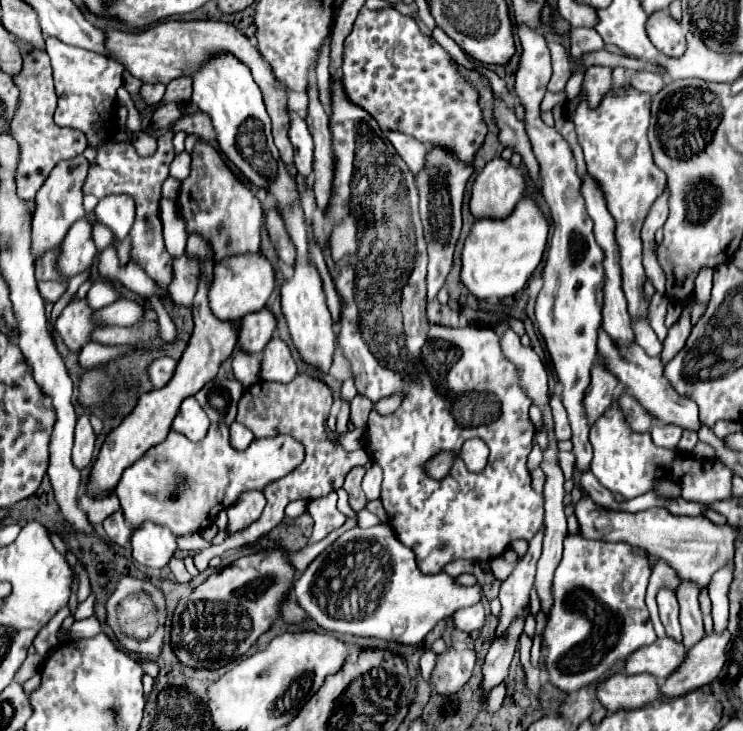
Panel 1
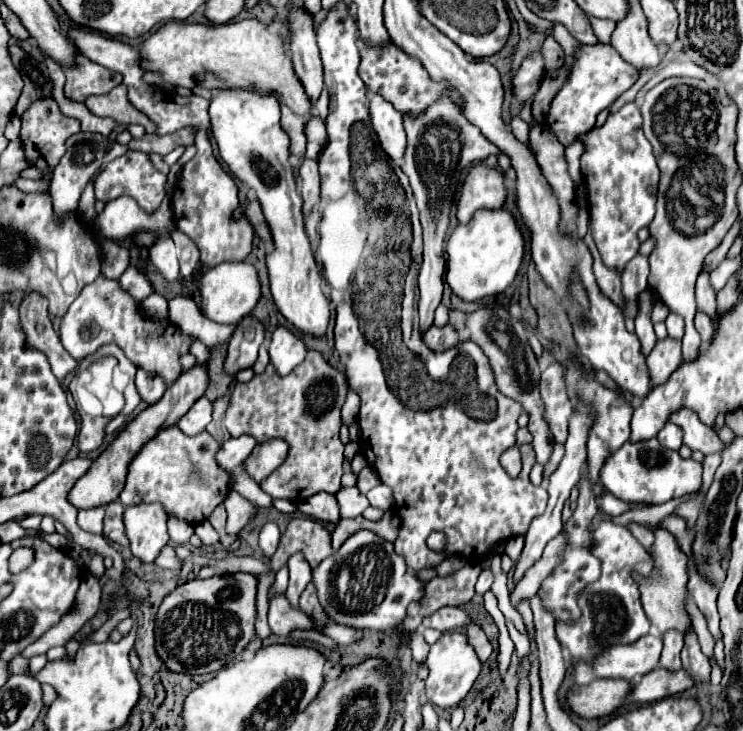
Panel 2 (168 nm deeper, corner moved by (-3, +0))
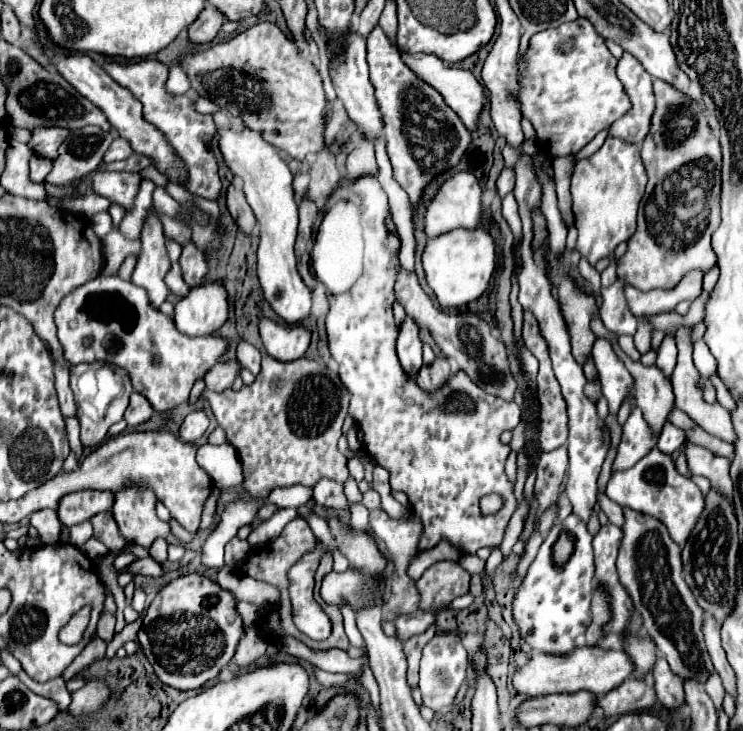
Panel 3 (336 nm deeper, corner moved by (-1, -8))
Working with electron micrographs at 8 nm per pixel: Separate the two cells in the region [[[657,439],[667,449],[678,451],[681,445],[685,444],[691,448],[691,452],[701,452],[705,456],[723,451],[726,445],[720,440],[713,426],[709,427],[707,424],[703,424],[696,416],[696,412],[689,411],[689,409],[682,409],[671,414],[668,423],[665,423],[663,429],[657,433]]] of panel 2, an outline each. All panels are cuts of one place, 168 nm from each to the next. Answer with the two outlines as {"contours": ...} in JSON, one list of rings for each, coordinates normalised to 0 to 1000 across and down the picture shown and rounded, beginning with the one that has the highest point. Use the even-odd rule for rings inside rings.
{"contours":[[[[918,560],[903,566],[899,577],[911,580],[919,587],[918,607],[927,610],[930,618],[943,618],[949,624],[974,616],[977,609],[962,591],[960,583],[946,580],[937,564]]],[[[895,579],[892,587],[884,592],[884,601],[892,611],[913,617],[918,609],[919,587],[908,579]]]]}

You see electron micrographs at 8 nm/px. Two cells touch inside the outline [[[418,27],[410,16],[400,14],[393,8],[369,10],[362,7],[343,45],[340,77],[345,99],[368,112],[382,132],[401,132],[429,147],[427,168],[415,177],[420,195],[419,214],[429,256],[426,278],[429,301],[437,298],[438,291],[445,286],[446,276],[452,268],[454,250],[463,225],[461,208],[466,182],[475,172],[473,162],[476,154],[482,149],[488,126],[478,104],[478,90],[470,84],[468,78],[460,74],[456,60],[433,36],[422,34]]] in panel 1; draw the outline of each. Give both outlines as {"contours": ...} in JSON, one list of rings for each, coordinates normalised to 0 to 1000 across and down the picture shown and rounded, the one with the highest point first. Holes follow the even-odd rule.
{"contours":[[[[487,10],[462,62],[458,105],[464,135],[495,153],[514,181],[540,181],[575,201],[604,208],[620,224],[637,226],[657,183],[657,172],[643,142],[643,123],[619,101],[614,82],[583,49],[568,47],[563,37],[552,22],[538,19],[529,11],[497,14]]],[[[577,201],[575,230],[571,230],[571,234],[559,242],[565,267],[564,293],[577,350],[573,380],[575,412],[588,408],[590,398],[599,391],[600,378],[608,367],[611,342],[623,308],[620,298],[622,272],[627,249],[638,235],[637,226],[620,224],[611,212],[604,212],[604,208]]]]}

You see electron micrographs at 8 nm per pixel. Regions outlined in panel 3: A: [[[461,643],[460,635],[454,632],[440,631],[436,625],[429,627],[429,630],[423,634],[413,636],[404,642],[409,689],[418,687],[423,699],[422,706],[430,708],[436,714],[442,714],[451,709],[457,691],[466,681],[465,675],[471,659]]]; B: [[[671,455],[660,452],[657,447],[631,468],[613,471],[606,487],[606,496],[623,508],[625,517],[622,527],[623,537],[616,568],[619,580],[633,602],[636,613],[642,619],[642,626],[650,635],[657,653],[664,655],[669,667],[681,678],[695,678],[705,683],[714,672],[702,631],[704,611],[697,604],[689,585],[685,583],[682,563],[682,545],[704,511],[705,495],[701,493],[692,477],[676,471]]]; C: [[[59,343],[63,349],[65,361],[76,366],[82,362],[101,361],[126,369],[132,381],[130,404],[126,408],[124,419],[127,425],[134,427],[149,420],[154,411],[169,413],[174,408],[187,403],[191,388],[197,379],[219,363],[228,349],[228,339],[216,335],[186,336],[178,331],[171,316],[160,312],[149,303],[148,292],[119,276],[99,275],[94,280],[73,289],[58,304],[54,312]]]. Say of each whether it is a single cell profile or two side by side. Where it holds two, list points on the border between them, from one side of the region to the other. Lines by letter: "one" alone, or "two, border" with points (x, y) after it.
A: two, border (438, 629), (422, 648), (419, 660), (418, 686)
B: two, border (623, 508), (628, 507), (648, 515), (653, 515), (664, 525), (669, 535), (680, 546)
C: two, border (133, 390), (138, 391), (154, 410)

